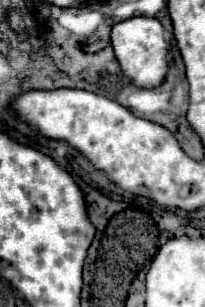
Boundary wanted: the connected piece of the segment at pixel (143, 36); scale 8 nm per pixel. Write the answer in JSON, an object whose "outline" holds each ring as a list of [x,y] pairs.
{"outline":[[[132,16],[128,20],[122,20],[112,26],[110,40],[111,45],[114,46],[116,58],[120,62],[120,68],[136,86],[152,88],[164,80],[168,70],[166,42],[164,42],[164,28],[156,18]]]}

